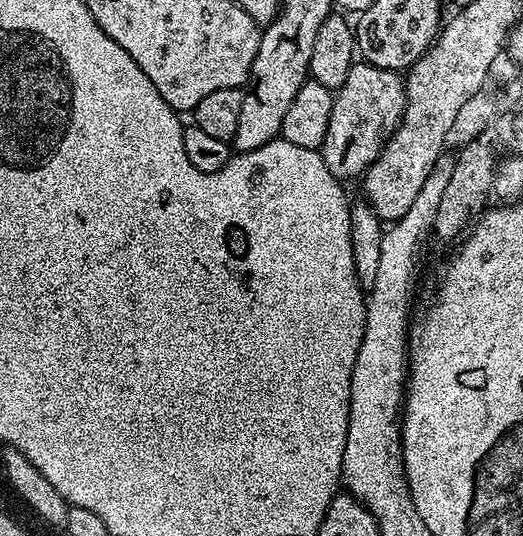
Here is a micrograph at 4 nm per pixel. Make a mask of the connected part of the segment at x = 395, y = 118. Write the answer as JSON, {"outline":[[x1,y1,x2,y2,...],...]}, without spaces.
{"outline":[[357,61,350,68,343,86,335,91,326,136,318,148,326,168,335,178,359,179,380,155,386,135,393,134,404,116,404,78,395,70,383,70]]}

